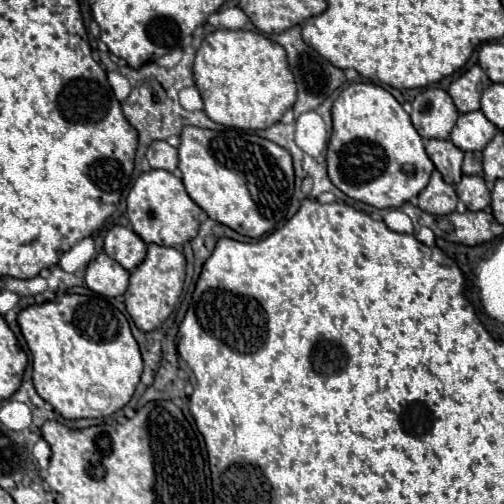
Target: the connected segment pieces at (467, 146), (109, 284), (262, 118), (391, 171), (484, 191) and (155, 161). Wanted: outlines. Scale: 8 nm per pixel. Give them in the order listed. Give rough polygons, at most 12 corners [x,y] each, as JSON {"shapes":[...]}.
{"shapes":[[[481,110],[459,114],[451,142],[483,150],[497,126]],[[101,252],[85,272],[87,286],[119,296],[129,272]],[[251,30],[207,34],[205,114],[261,130],[295,104],[287,52]],[[385,88],[333,102],[331,182],[399,208],[435,168]],[[463,176],[455,190],[469,210],[485,210],[491,194],[483,176]],[[157,140],[147,150],[151,168],[177,170],[177,148]]]}

